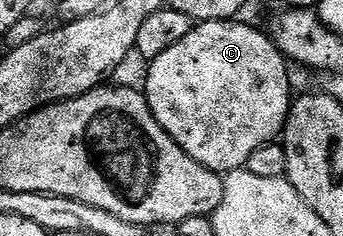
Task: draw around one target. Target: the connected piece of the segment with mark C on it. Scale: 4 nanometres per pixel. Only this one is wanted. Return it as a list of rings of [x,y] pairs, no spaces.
[[[237,20],[228,21],[203,21],[195,24],[194,30],[188,35],[184,35],[184,39],[180,39],[180,43],[176,43],[176,47],[168,47],[168,51],[164,51],[164,55],[160,55],[155,61],[149,62],[146,73],[146,86],[144,92],[146,94],[146,102],[150,104],[150,110],[155,119],[160,123],[160,127],[164,127],[166,134],[172,138],[192,159],[196,159],[196,163],[200,163],[204,167],[208,167],[213,173],[225,175],[234,169],[245,167],[248,163],[248,155],[252,155],[252,151],[256,151],[256,147],[267,145],[270,141],[275,140],[286,128],[286,117],[290,113],[292,104],[292,96],[290,97],[290,73],[288,62],[274,42],[270,40],[265,32],[262,33],[258,29],[253,29],[250,25],[237,25]]]

